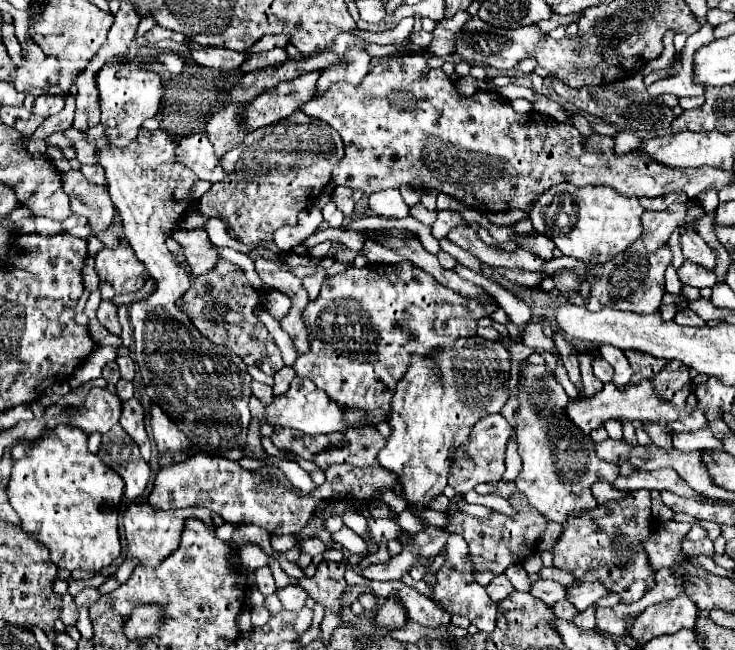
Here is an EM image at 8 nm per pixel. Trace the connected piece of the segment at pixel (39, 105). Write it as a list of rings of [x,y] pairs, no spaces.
[[[41,94],[39,98],[35,98],[35,106],[33,106],[33,114],[57,114],[61,108],[65,106],[65,98],[63,96],[55,96],[55,94]]]

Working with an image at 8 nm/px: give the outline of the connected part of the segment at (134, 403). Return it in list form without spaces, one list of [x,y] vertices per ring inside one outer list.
[[[137,398],[125,400],[125,406],[123,406],[123,414],[121,414],[121,422],[119,424],[135,440],[135,444],[141,450],[141,456],[145,460],[149,460],[151,444],[149,444],[147,432],[145,432],[145,412],[143,412],[143,408],[141,408],[141,404],[139,404]]]

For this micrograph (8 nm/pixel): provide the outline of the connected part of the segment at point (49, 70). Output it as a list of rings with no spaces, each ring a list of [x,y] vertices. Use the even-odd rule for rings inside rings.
[[[45,56],[41,64],[21,60],[17,66],[17,78],[13,86],[23,92],[31,92],[35,88],[49,88],[57,85],[59,74],[59,62],[55,56]]]

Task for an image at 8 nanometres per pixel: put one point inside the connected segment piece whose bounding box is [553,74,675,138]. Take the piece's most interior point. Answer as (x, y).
(626, 105)

